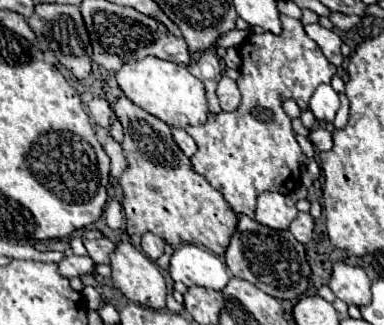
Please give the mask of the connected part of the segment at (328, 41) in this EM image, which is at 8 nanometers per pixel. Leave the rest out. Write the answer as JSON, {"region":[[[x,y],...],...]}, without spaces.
{"region":[[[307,24],[305,34],[319,44],[319,48],[323,50],[323,54],[327,56],[327,60],[333,66],[341,68],[341,64],[343,64],[343,54],[339,50],[341,48],[341,38],[333,30],[323,28],[321,24]]]}

